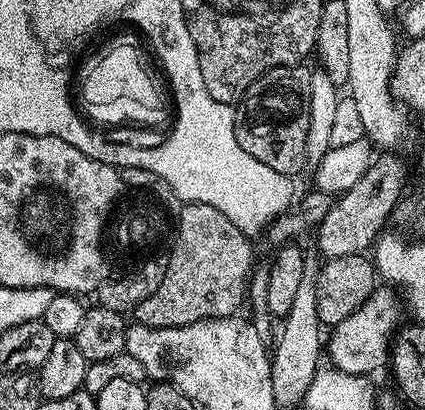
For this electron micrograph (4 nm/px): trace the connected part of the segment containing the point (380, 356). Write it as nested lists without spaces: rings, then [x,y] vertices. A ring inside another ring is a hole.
[[[389,287],[374,288],[373,293],[343,323],[332,326],[330,335],[327,337],[327,359],[332,368],[338,369],[347,375],[373,375],[376,369],[381,369],[390,364],[391,361],[391,342],[402,324],[403,305],[399,300],[398,294]]]

